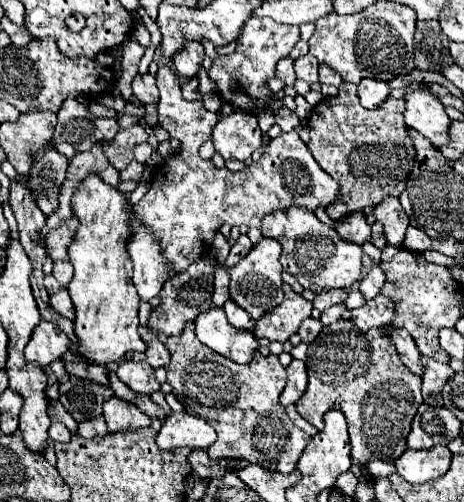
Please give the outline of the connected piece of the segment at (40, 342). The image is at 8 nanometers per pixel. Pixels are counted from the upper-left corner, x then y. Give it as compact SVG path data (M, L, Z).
M41 320L33 330L29 344L25 346L27 362L37 362L39 366L47 366L53 360L61 358L61 354L71 346L69 338L59 330L59 326Z

